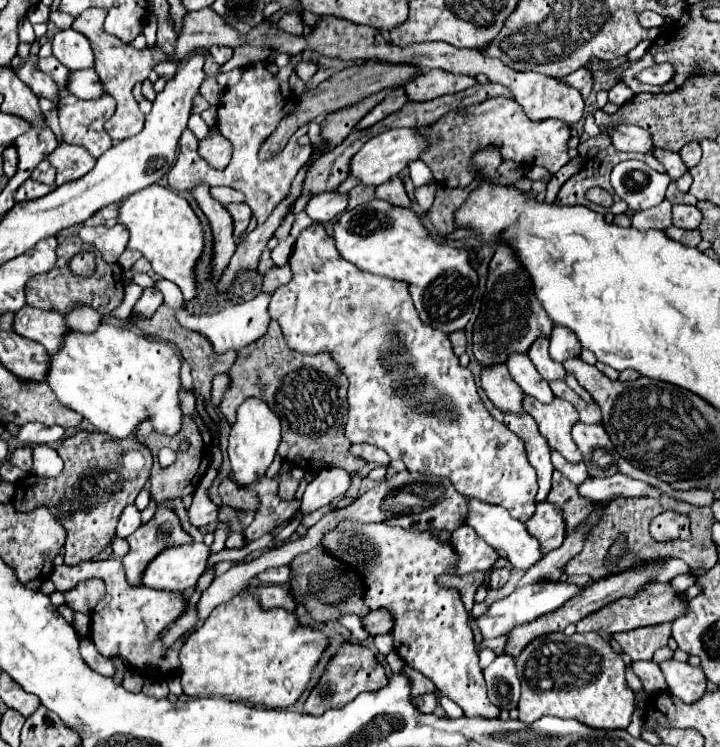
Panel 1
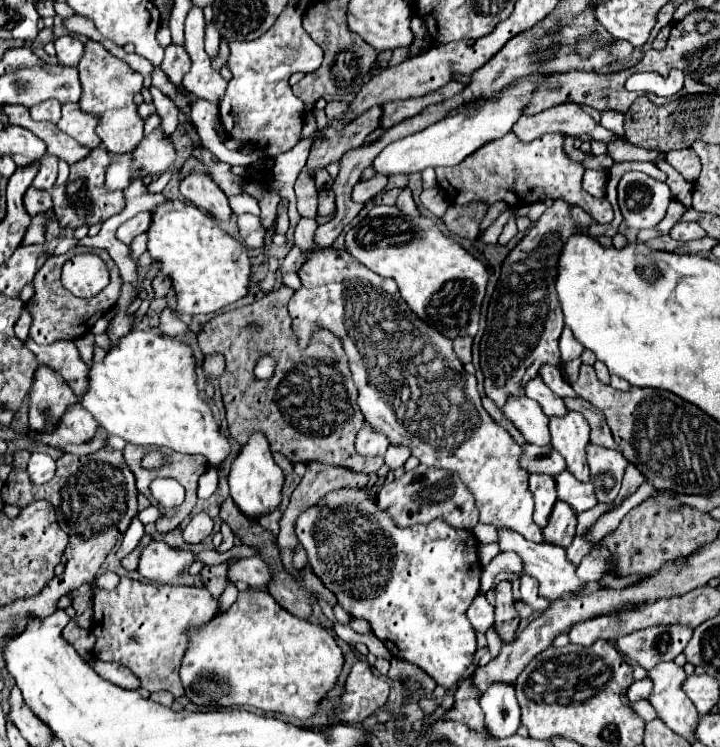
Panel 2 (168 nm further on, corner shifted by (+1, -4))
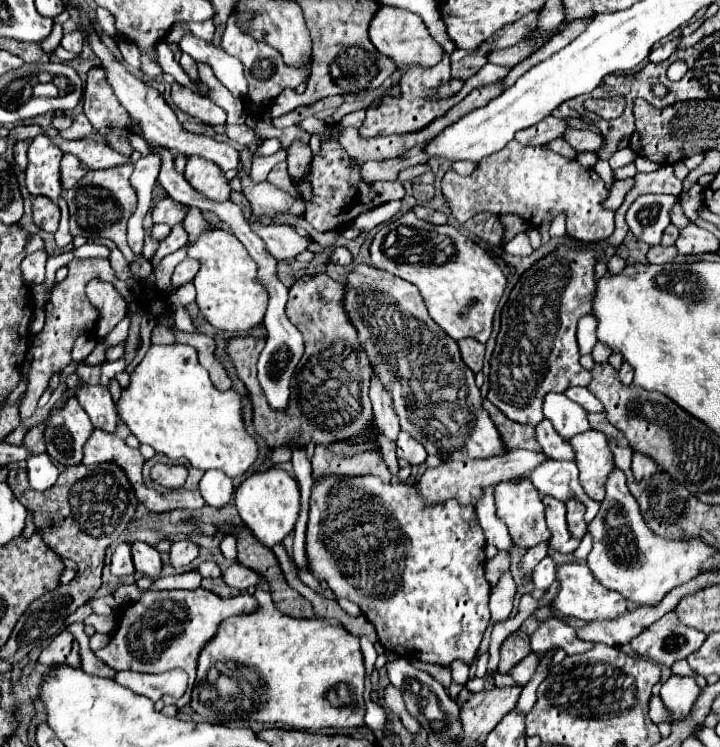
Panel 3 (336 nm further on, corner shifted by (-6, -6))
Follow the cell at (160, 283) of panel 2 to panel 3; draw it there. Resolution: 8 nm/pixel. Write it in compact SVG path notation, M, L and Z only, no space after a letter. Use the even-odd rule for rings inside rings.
M186 257L182 263L176 265L174 275L172 275L172 283L184 285L184 283L192 281L196 273L198 273L198 261L192 261L192 257Z

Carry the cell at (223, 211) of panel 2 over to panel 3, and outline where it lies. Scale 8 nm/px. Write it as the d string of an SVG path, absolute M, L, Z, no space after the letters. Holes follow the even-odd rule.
M188 157L184 177L196 191L214 201L230 199L228 179L224 177L224 171L212 161L206 161L202 157Z

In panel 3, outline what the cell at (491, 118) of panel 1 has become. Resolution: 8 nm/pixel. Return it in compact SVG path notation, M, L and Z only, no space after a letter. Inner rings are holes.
M510 141L504 149L500 149L498 155L490 155L482 159L476 171L468 177L458 175L456 171L448 171L442 179L442 191L444 191L444 197L448 199L452 215L460 225L482 211L488 211L494 215L516 213L522 219L526 219L532 227L540 227L542 221L554 221L560 213L564 213L568 237L574 241L598 243L608 239L614 233L614 211L602 207L602 203L608 199L608 191L600 175L594 169L584 169L576 159L570 161L544 147L528 147L528 145L520 145L518 141Z

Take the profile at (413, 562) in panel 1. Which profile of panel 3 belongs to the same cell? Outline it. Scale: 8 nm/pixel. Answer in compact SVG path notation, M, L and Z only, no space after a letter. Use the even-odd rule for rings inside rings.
M374 475L368 477L320 477L312 485L312 495L310 495L310 515L308 515L308 529L306 529L306 559L308 559L308 571L318 579L326 581L336 599L344 597L360 605L362 613L366 619L376 627L380 643L390 649L396 655L408 657L408 659L418 659L424 663L440 663L440 665L450 665L454 659L462 659L464 663L472 663L478 651L478 645L482 641L482 635L490 623L490 609L488 609L488 599L490 599L490 585L484 579L484 533L482 527L478 525L474 507L470 505L458 505L458 501L450 499L446 503L438 505L426 505L422 501L422 495L418 489L410 483L384 483Z

